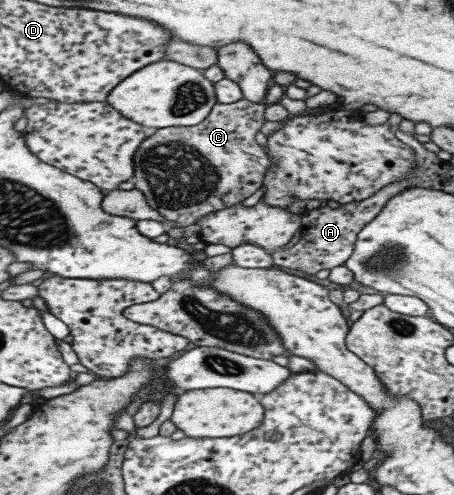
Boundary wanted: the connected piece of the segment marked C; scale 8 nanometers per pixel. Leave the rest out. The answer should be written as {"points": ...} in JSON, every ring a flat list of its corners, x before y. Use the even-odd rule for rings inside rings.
{"points":[[246,98,234,103,218,103,211,109,203,122,190,127,171,127,151,130,148,139,140,143,134,155,135,189,140,190,147,204,167,220,186,227,226,207,241,203,263,185,264,174,270,166,266,151,256,142,256,133,264,125,264,111,268,103,252,102]]}

